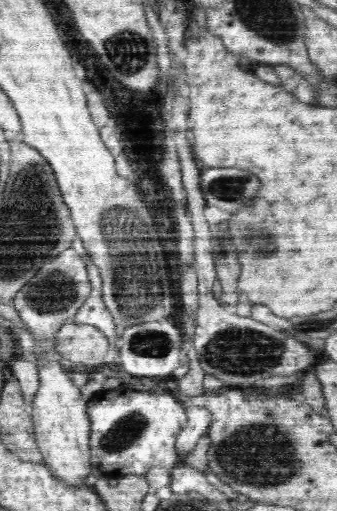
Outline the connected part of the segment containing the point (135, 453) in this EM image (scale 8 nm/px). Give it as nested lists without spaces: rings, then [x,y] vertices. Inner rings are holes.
[[[122,386],[118,387],[118,390],[100,390],[88,401],[87,411],[91,422],[89,436],[91,463],[102,474],[116,480],[127,474],[145,476],[153,466],[162,467],[170,472],[180,465],[182,455],[176,450],[176,435],[186,428],[188,417],[185,406],[172,393],[151,394],[150,391],[134,391]]]

